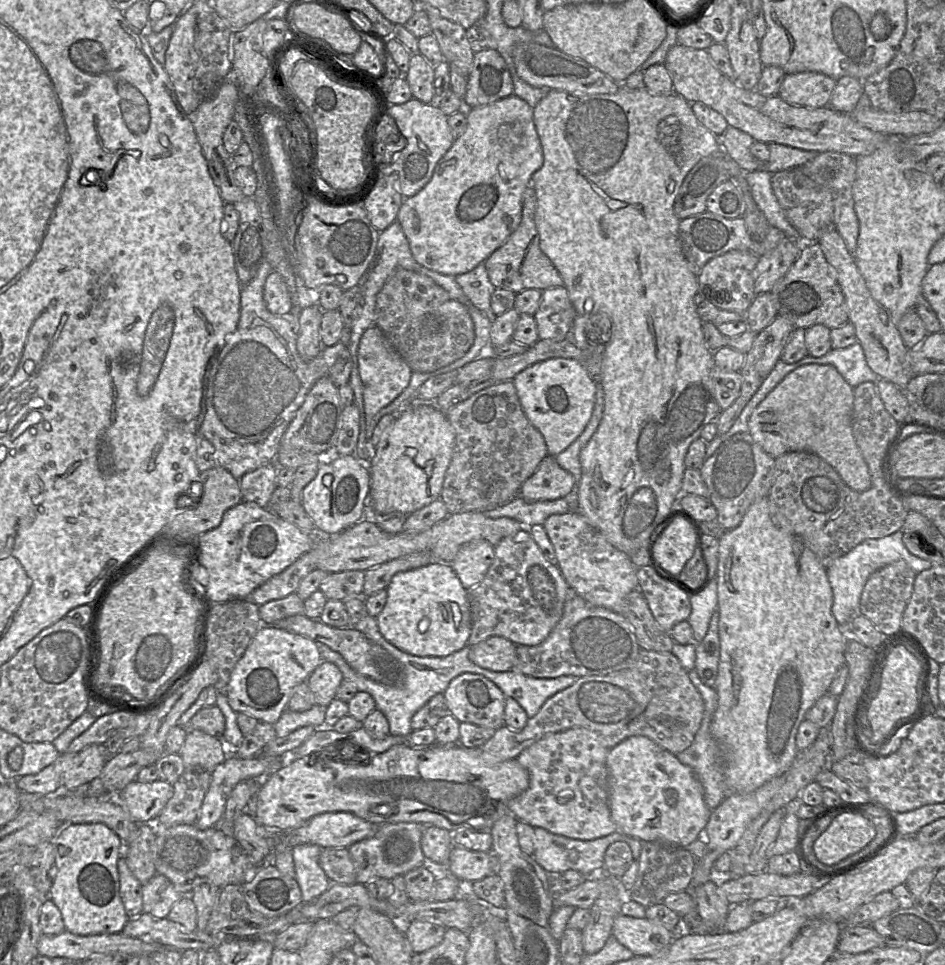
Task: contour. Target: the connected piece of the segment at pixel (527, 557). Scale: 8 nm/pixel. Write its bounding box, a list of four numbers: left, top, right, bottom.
[468,528,570,645]

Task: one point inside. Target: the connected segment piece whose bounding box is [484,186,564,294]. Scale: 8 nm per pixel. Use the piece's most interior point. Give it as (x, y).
(519, 264)

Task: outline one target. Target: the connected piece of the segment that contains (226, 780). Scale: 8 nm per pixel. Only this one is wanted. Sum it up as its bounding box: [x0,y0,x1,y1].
[195,755,288,830]

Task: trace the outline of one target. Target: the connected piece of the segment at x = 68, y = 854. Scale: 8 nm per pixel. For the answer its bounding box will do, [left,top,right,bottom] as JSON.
[49,823,129,935]

